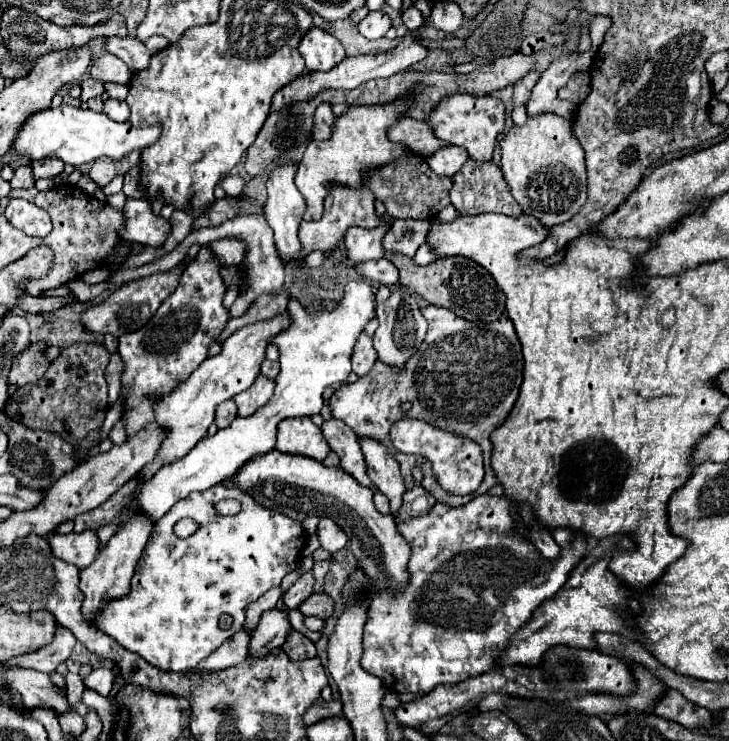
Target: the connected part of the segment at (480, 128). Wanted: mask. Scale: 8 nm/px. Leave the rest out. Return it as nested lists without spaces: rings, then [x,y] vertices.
[[[457,95],[449,97],[449,101],[443,101],[433,111],[433,119],[429,119],[429,125],[433,127],[435,135],[443,141],[449,141],[453,145],[461,145],[469,151],[469,157],[477,163],[485,163],[493,159],[497,135],[503,129],[505,123],[505,107],[495,97],[469,97],[469,95]]]

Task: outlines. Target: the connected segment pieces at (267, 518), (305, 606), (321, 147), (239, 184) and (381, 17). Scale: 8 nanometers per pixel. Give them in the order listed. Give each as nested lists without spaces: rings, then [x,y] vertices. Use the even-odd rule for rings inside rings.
[[[215,485],[207,491],[191,493],[189,497],[173,505],[173,509],[169,509],[169,513],[165,513],[165,517],[155,523],[151,541],[147,543],[139,565],[135,567],[131,591],[121,599],[107,601],[103,609],[95,615],[95,623],[119,645],[141,655],[157,669],[191,671],[205,657],[217,651],[229,637],[233,637],[237,629],[243,627],[245,607],[259,599],[259,595],[263,595],[267,589],[277,587],[281,579],[297,567],[303,547],[305,533],[301,529],[301,523],[257,505],[249,495],[241,493],[239,489],[225,489],[221,485]],[[223,499],[237,499],[241,503],[241,511],[231,517],[219,515],[215,511],[215,503]],[[183,517],[191,517],[199,523],[199,529],[187,539],[181,539],[173,533],[173,525]],[[221,613],[229,613],[233,617],[233,625],[227,631],[217,629],[217,619]]]
[[[313,593],[311,597],[307,597],[301,607],[303,615],[315,615],[315,617],[321,617],[321,619],[327,619],[333,615],[335,611],[335,605],[333,605],[333,599],[327,595],[327,593]]]
[[[417,83],[413,93],[399,97],[391,103],[383,103],[383,105],[353,105],[335,119],[329,139],[311,141],[307,145],[303,161],[299,163],[299,169],[297,169],[297,189],[305,197],[305,203],[307,203],[305,215],[311,215],[311,221],[321,219],[323,201],[329,195],[333,185],[345,185],[349,189],[363,189],[365,177],[369,171],[381,169],[397,161],[403,155],[417,155],[405,143],[391,141],[387,137],[387,131],[399,119],[405,117],[405,113],[411,109],[411,105],[421,95],[421,89],[425,89],[425,85]]]
[[[225,175],[223,179],[219,179],[217,183],[221,189],[225,189],[227,195],[235,197],[235,195],[241,195],[243,193],[243,187],[245,187],[245,179],[239,177],[239,175]]]
[[[369,11],[367,17],[357,27],[359,33],[367,39],[381,39],[391,27],[391,17],[383,11]]]

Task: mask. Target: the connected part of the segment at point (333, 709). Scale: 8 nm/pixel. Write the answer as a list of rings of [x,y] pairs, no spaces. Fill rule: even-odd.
[[[317,699],[309,707],[309,713],[305,713],[305,725],[315,725],[317,721],[323,721],[323,719],[329,719],[329,717],[343,717],[341,701],[325,703],[323,699]]]

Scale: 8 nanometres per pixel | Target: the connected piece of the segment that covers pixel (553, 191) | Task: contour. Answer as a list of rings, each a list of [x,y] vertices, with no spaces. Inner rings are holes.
[[[555,113],[529,117],[523,127],[509,129],[501,141],[501,169],[523,213],[535,217],[545,229],[569,221],[587,199],[585,153],[573,137],[571,123]]]

